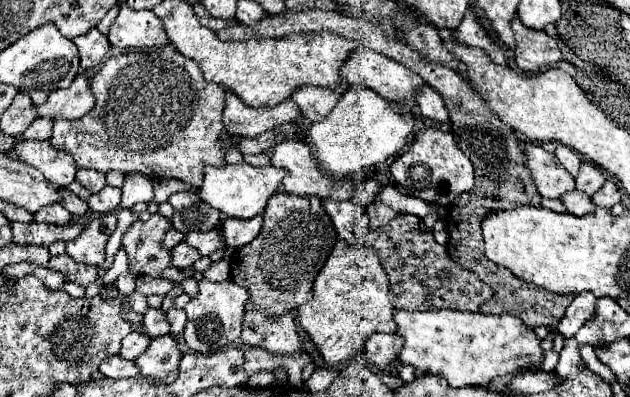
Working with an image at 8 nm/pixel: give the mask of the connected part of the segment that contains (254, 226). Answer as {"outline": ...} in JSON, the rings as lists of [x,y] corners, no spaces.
{"outline":[[[259,214],[251,220],[227,218],[223,222],[223,236],[225,236],[227,248],[237,250],[241,246],[247,246],[251,240],[255,240],[261,232],[261,220],[263,220],[263,214]]]}

